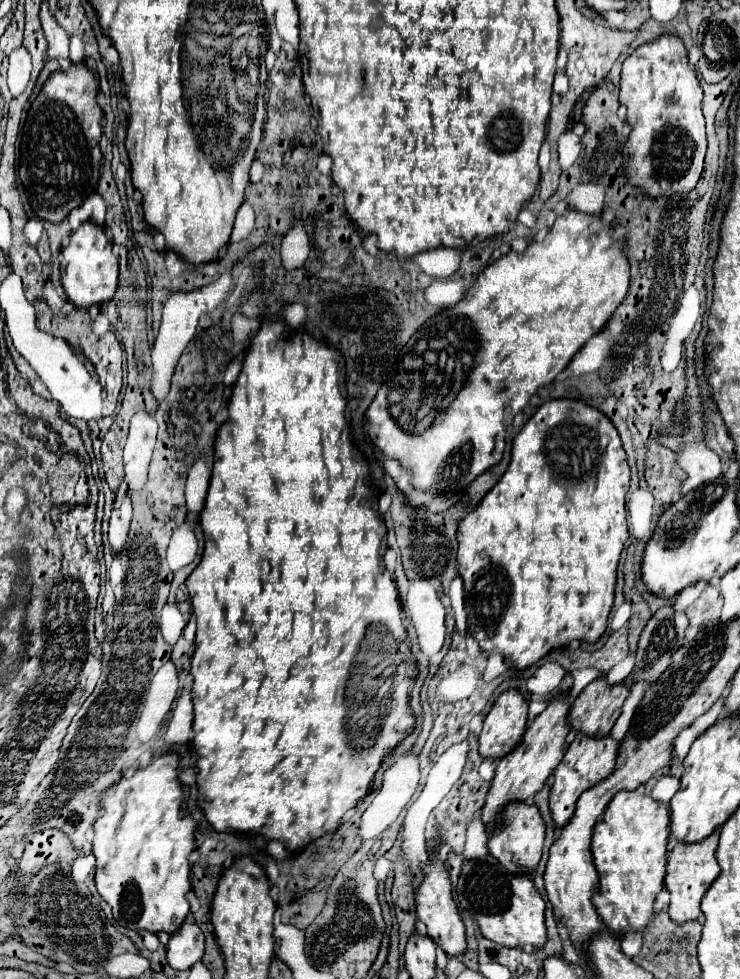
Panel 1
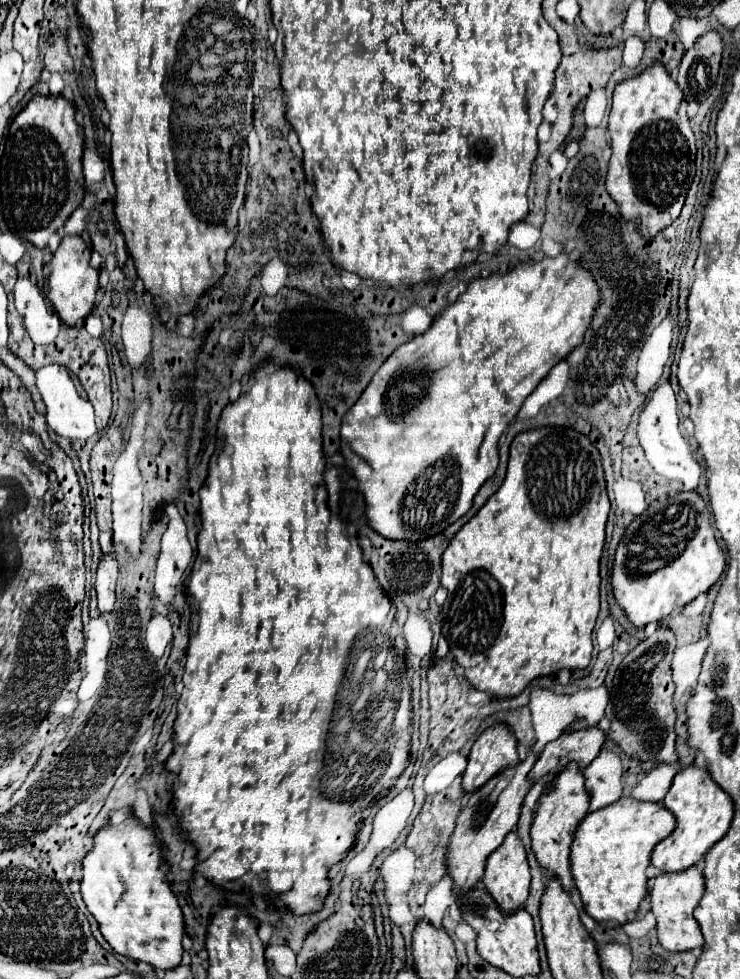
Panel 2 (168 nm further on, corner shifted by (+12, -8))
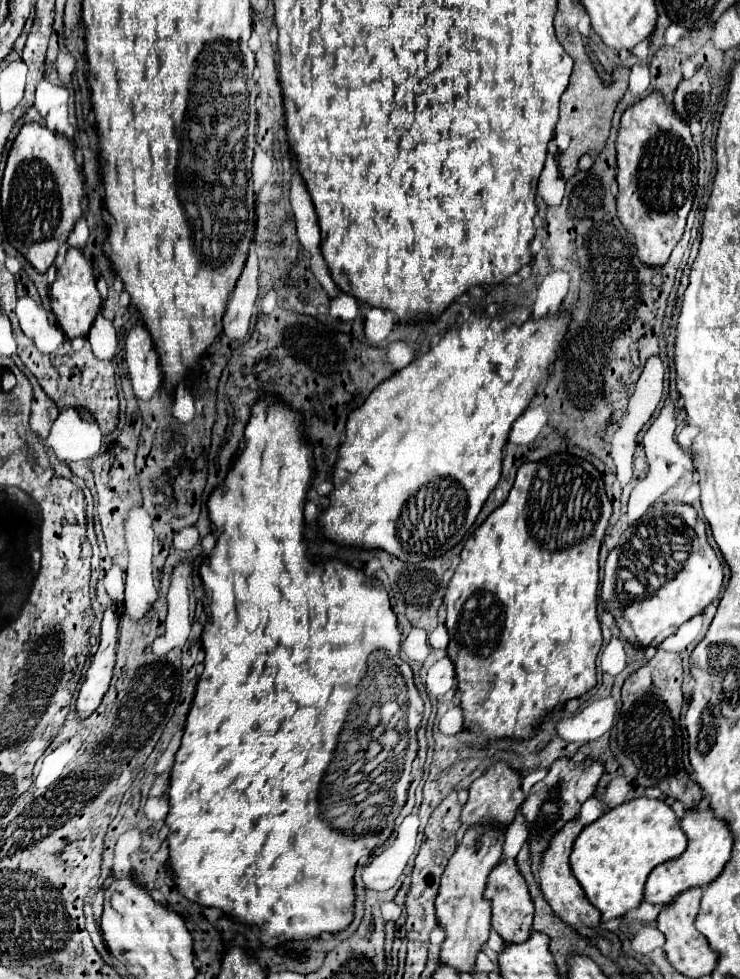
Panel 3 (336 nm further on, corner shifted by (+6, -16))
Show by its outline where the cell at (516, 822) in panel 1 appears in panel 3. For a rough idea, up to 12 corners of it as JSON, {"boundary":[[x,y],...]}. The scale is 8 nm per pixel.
{"boundary":[[512,858],[488,876],[492,928],[508,944],[530,938],[534,904]]}

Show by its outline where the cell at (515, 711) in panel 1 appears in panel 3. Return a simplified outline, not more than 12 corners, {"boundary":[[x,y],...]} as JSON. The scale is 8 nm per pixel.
{"boundary":[[498,762],[468,792],[462,828],[512,824],[524,792]]}

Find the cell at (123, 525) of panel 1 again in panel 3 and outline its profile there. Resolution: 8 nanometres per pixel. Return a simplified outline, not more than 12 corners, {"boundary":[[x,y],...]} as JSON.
{"boundary":[[104,614],[100,646],[76,700],[88,718],[108,692],[116,664],[118,614]]}

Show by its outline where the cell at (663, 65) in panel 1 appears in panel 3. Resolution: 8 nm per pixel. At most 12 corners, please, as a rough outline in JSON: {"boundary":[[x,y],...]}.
{"boundary":[[658,92],[622,114],[618,218],[646,266],[680,242],[698,184]]}

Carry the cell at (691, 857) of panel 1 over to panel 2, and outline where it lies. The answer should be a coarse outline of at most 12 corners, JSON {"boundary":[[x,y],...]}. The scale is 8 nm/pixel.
{"boundary":[[664,872],[650,892],[666,950],[702,948],[704,872]]}

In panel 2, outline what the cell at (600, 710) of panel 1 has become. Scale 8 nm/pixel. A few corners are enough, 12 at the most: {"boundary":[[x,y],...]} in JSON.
{"boundary":[[602,728],[566,732],[546,744],[530,778],[556,776],[572,760],[586,768]]}

